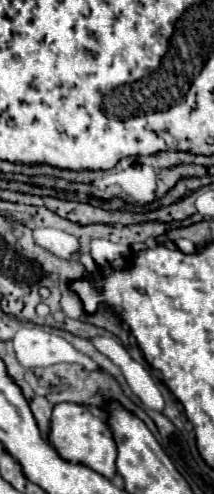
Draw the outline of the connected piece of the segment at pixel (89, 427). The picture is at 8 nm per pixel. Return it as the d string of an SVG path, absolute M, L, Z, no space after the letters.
M72 402L56 404L54 410L52 410L48 442L68 462L84 464L84 466L96 470L98 474L102 474L106 478L112 478L116 474L116 466L114 466L114 462L116 462L116 444L112 440L112 434L106 426L106 422L100 416L96 416L94 412L90 412L86 406L72 404Z

